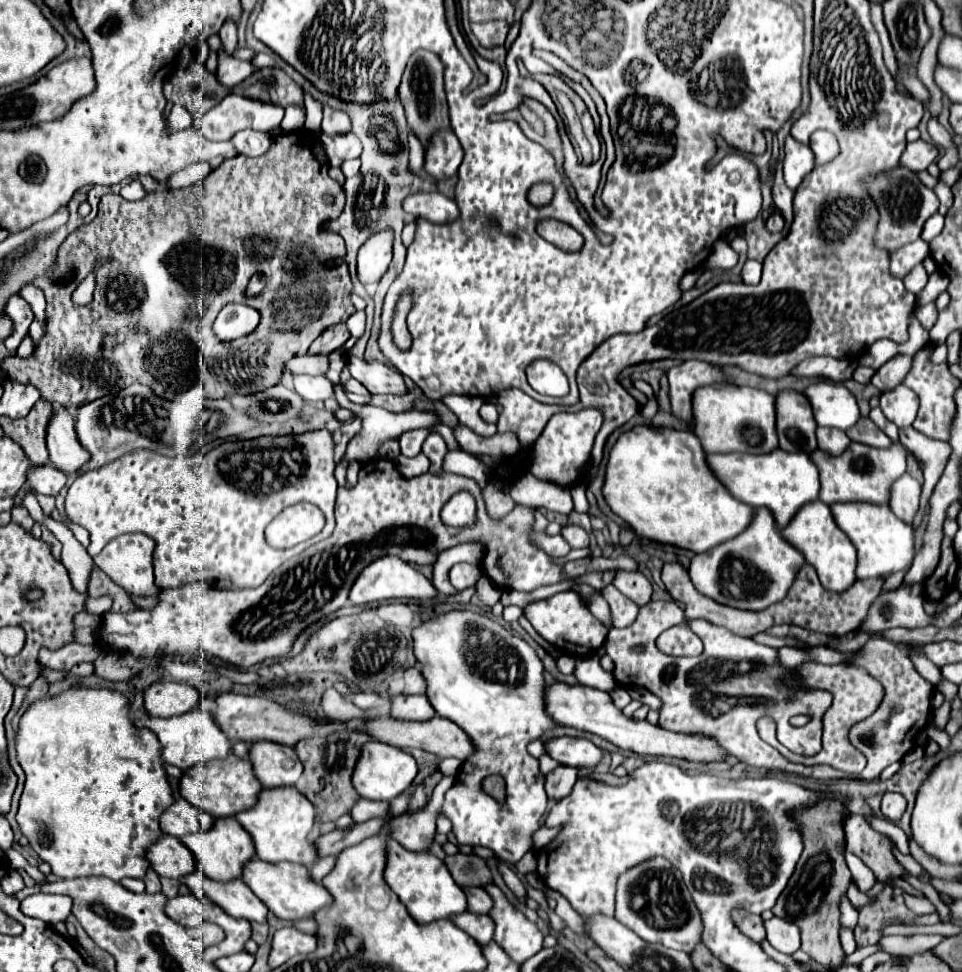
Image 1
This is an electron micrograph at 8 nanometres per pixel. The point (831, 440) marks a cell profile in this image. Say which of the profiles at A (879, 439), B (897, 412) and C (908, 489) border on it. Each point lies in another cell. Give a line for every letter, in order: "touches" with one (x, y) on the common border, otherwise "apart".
A: touches (848, 436)
B: apart
C: apart

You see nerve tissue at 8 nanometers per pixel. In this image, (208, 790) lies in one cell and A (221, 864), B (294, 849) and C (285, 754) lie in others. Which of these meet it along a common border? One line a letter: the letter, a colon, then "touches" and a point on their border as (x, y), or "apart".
A: touches (224, 816)
B: touches (252, 806)
C: touches (254, 772)

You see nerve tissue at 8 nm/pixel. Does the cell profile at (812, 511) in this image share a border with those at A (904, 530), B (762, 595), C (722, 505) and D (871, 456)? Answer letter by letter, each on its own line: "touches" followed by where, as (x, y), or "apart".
A: touches (848, 539)
B: touches (792, 545)
C: apart
D: touches (823, 501)

